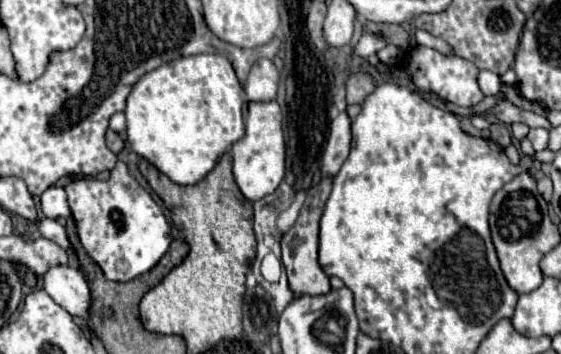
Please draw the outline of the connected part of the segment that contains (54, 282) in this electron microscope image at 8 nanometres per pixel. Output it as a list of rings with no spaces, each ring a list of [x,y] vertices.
[[[69,265],[49,269],[45,275],[45,291],[73,317],[89,319],[91,291],[81,271]]]

